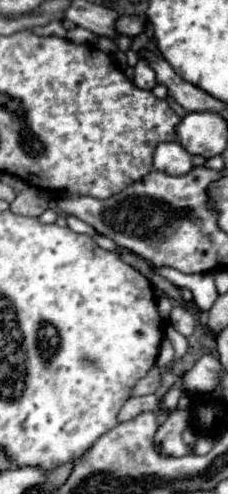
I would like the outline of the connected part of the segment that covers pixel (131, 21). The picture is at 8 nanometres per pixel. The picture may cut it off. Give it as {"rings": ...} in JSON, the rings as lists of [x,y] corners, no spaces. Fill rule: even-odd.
{"rings":[[[121,16],[117,20],[117,30],[125,36],[137,36],[141,32],[145,32],[147,28],[147,20],[139,18],[139,16]]]}

